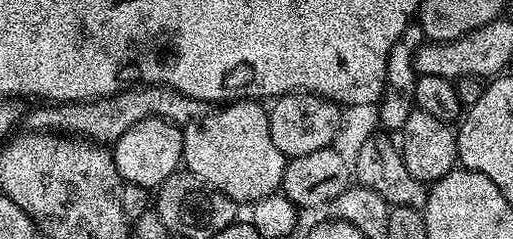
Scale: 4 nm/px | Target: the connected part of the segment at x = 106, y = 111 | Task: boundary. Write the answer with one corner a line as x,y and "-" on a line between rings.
159,84
129,88
126,92
106,96
103,100
79,100
76,104
36,108
39,108
36,112
28,111
25,116
25,124
30,131
82,138
104,146
114,145
115,141
121,138
121,134
125,134
125,130
137,126
137,122
154,116
158,120
182,126
188,124
190,120
205,118
213,110
212,105
206,100
191,100
177,90

